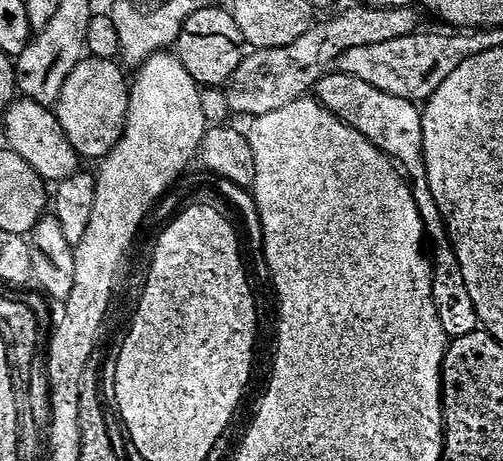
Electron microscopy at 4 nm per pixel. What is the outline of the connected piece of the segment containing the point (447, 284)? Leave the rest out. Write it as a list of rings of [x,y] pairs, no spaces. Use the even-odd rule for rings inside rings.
[[[327,70],[314,83],[312,92],[318,103],[327,108],[338,120],[343,120],[345,124],[364,134],[368,142],[372,142],[384,155],[389,156],[404,173],[416,206],[420,210],[425,239],[432,249],[430,277],[436,318],[440,318],[440,326],[444,326],[444,334],[448,338],[475,331],[479,327],[476,306],[472,306],[468,286],[464,286],[464,274],[460,274],[460,262],[456,258],[454,247],[450,245],[446,224],[436,206],[436,198],[432,198],[432,190],[428,190],[428,174],[424,166],[422,149],[421,107],[415,101],[396,98],[396,94],[384,94],[384,90],[368,86],[368,82],[363,82],[361,78],[352,78],[352,74],[344,74],[337,70]]]

